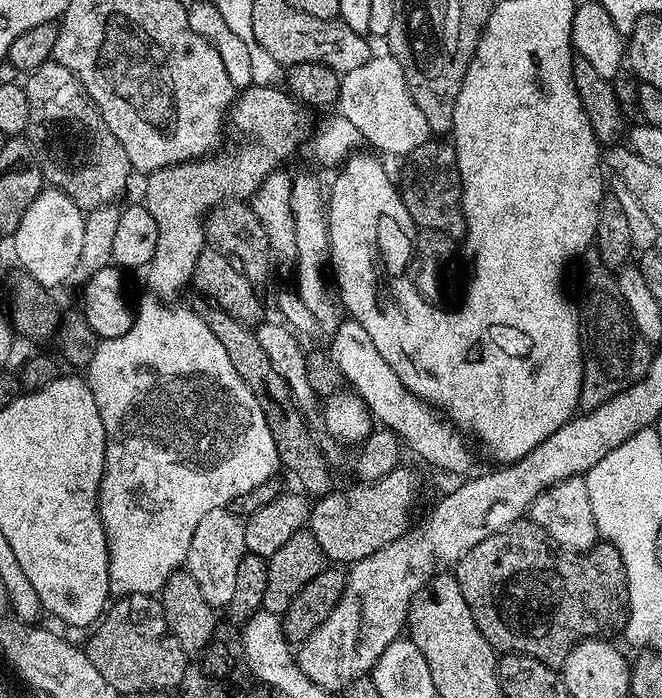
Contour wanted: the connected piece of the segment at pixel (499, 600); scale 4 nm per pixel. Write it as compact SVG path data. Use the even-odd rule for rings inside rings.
M530 518L515 520L513 524L506 526L506 530L498 530L498 534L482 538L482 542L478 542L478 546L471 548L459 564L455 565L454 575L462 590L462 598L466 598L466 606L470 606L470 614L474 614L474 622L478 622L478 630L482 630L486 642L490 642L490 646L500 654L521 652L524 656L533 656L545 661L551 668L560 670L563 669L570 650L574 650L574 646L581 640L608 638L613 635L611 632L623 633L624 627L628 625L628 579L622 554L618 554L612 544L603 542L596 543L591 552L570 552L567 548L559 548L546 534L546 530L542 530L542 526L538 526Z

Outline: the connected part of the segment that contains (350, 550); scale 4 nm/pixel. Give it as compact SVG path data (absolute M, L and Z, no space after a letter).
M407 466L390 470L386 478L378 478L367 482L356 482L353 488L333 490L327 496L321 496L311 505L307 527L314 534L318 546L322 546L325 557L340 566L351 566L362 558L382 550L382 546L390 546L404 533L409 531L412 520L412 507L420 496L420 480Z

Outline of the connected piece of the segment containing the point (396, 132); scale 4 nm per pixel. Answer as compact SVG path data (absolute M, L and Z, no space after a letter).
M374 54L366 66L358 66L358 70L341 75L338 112L361 131L365 143L373 144L377 153L406 158L430 139L430 133L422 110L414 106L402 66L398 66L392 55L383 55Z

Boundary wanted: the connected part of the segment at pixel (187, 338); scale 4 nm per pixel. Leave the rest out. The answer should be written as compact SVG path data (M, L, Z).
M147 299L140 308L138 304L132 328L122 338L97 343L94 358L86 369L86 379L106 430L100 521L108 539L108 587L117 597L159 593L166 578L185 567L190 538L194 538L202 517L215 508L228 508L234 498L262 486L281 467L262 406L258 406L250 386L234 370L226 346L214 338L203 315L191 307L172 308L176 306Z

